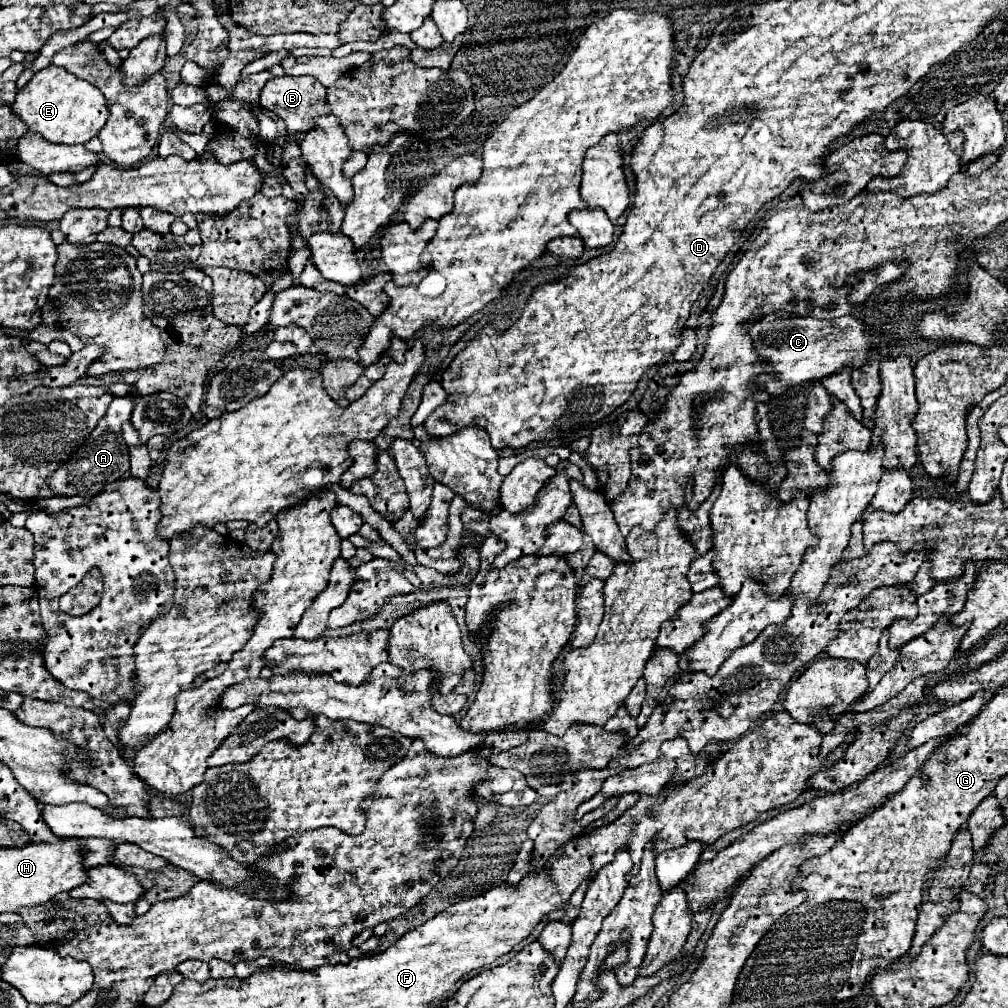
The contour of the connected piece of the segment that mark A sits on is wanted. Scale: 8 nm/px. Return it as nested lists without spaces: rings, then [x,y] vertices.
[[[131,396],[113,398],[113,402],[107,408],[107,414],[103,416],[103,420],[99,420],[99,424],[83,442],[83,446],[67,460],[65,466],[59,466],[57,472],[53,472],[47,478],[47,486],[55,492],[55,496],[93,498],[101,492],[103,486],[123,478],[129,472],[129,448],[121,436],[121,424],[129,420],[131,408],[135,406],[133,402],[135,400],[131,400]]]

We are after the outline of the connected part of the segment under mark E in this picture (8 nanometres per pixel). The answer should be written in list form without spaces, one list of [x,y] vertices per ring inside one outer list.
[[[53,64],[39,70],[33,80],[17,92],[11,110],[31,132],[41,134],[53,144],[85,144],[97,136],[107,120],[107,104],[99,88]]]

